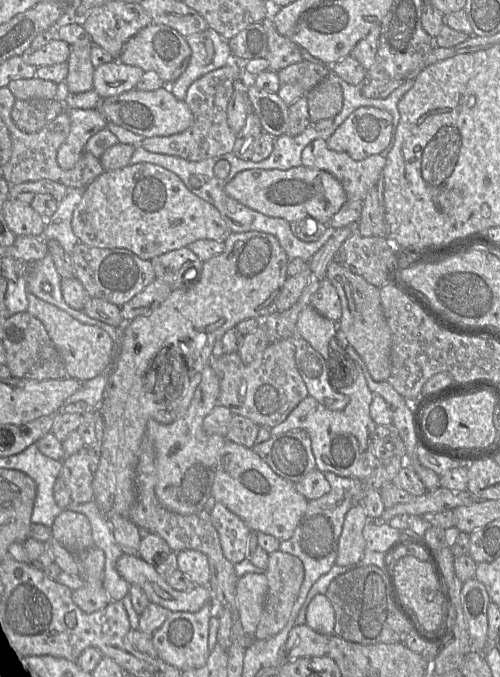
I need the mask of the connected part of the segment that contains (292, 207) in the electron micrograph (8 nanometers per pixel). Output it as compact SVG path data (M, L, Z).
M304 165L287 170L242 170L225 185L224 191L231 198L253 210L289 222L311 217L327 224L347 201L341 183L333 175Z

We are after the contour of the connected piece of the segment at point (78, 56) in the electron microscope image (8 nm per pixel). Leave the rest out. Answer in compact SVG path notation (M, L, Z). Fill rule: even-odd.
M72 45L67 64L65 83L70 93L77 94L93 89L95 67L91 61L91 46Z

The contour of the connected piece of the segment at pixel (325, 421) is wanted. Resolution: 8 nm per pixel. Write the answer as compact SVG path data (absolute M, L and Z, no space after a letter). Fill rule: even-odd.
M329 365L329 382L340 394L349 397L349 403L343 410L330 410L310 395L303 399L288 417L270 429L271 436L291 430L304 430L311 440L316 469L321 472L332 472L341 477L352 477L359 480L368 478L380 464L373 452L376 424L370 416L370 405L374 394L369 389L362 370L357 366L357 376L344 368L342 381L335 380Z

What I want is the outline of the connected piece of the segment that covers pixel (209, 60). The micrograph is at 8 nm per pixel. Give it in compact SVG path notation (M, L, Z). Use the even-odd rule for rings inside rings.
M208 27L185 38L191 48L190 62L181 76L168 86L171 93L182 101L195 80L233 62L228 41L214 29Z

